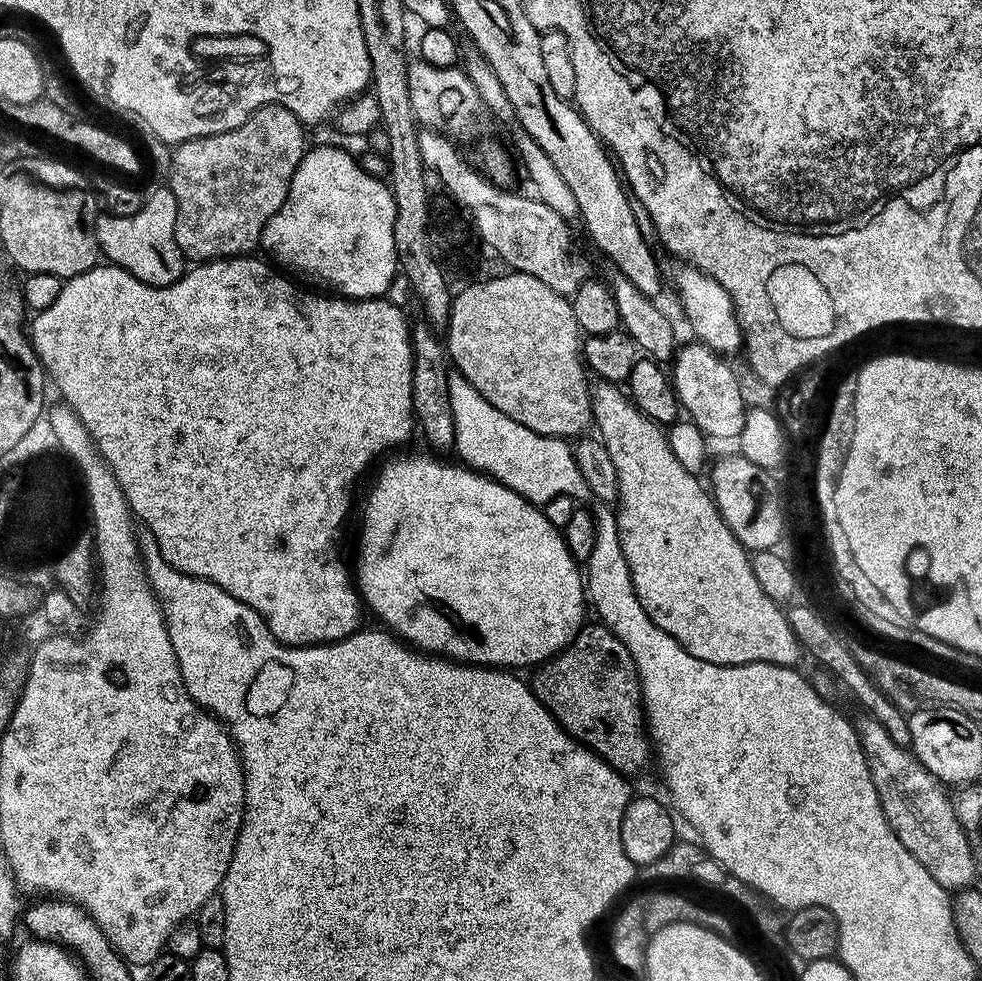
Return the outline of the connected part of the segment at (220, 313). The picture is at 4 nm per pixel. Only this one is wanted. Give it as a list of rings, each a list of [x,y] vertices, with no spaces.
[[[246,255],[197,263],[165,288],[142,282],[117,264],[97,263],[95,268],[64,280],[58,302],[35,313],[33,320],[36,321],[30,324],[30,339],[51,383],[53,380],[57,390],[64,395],[61,396],[63,403],[76,411],[82,426],[86,426],[88,437],[96,445],[96,451],[116,475],[116,484],[122,490],[133,517],[154,534],[162,558],[170,562],[172,568],[187,576],[209,580],[238,598],[238,602],[250,606],[264,620],[272,638],[279,644],[290,648],[330,644],[334,640],[344,640],[361,627],[362,601],[354,587],[353,577],[348,577],[348,568],[336,553],[340,531],[348,516],[348,503],[352,500],[351,488],[372,463],[375,465],[385,455],[383,452],[387,448],[406,443],[408,435],[412,430],[414,432],[410,323],[403,310],[391,304],[391,299],[315,296],[312,292],[295,288],[270,265],[252,259],[256,258]]]

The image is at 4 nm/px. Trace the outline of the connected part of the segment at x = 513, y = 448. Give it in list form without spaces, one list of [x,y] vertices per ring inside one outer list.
[[[457,370],[449,374],[450,407],[454,414],[454,452],[467,467],[505,484],[524,500],[543,506],[559,495],[580,498],[589,495],[576,466],[574,448],[567,439],[543,436],[527,429],[490,404]]]

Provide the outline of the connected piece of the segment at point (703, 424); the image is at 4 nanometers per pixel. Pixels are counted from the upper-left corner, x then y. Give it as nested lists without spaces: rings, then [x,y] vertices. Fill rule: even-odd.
[[[701,342],[684,345],[677,351],[672,369],[672,381],[681,407],[687,417],[711,439],[739,439],[745,425],[747,405],[740,394],[740,386],[733,367],[721,355]]]

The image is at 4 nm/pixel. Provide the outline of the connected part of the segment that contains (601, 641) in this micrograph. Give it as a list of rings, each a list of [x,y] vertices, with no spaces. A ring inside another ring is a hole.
[[[599,622],[585,623],[560,655],[539,665],[532,674],[532,692],[575,740],[587,744],[591,752],[603,758],[614,771],[625,778],[632,778],[639,768],[647,766],[648,756],[650,760],[650,737],[642,723],[642,697],[636,664],[624,643],[610,629]]]

